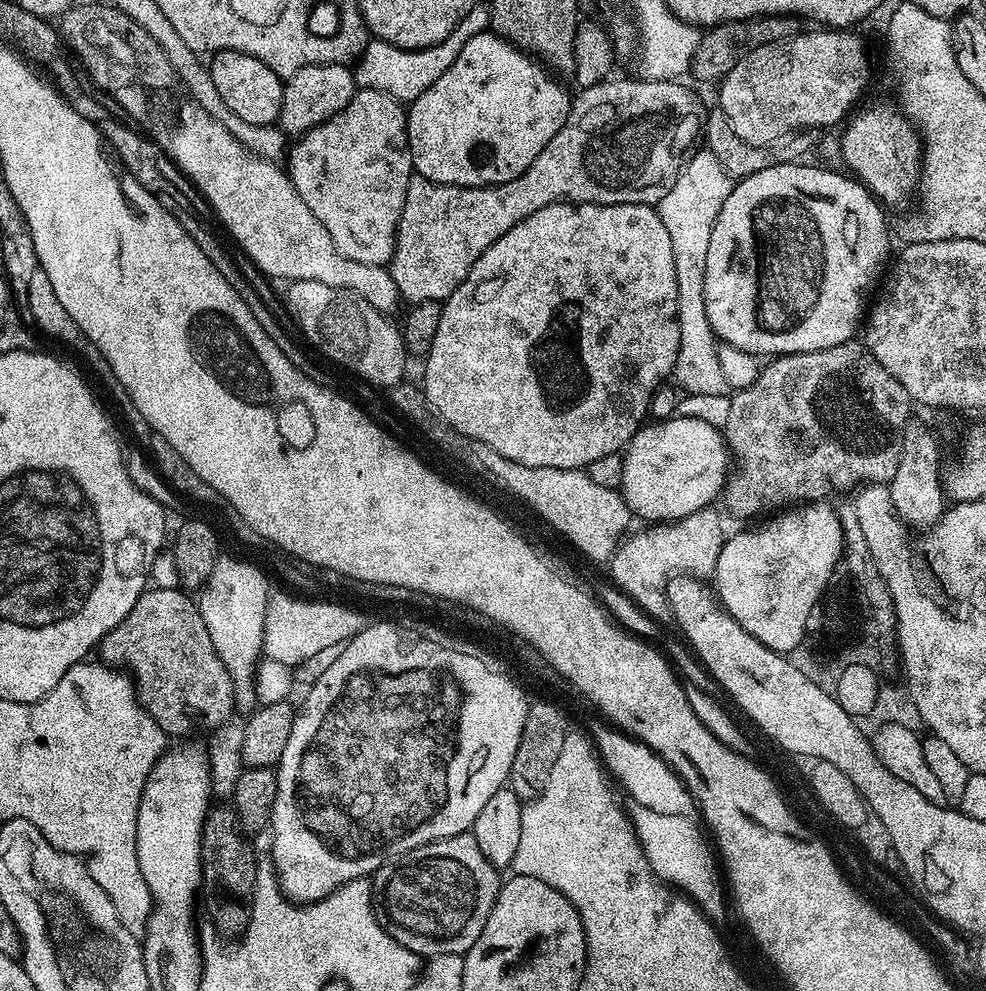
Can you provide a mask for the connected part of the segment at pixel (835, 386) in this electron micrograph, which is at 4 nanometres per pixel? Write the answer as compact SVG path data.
M850 339L844 344L830 346L826 350L814 350L813 352L789 352L787 356L778 356L769 359L767 363L759 369L757 380L753 385L746 386L740 391L733 391L730 396L730 412L722 421L722 431L728 446L729 453L734 457L734 471L722 493L722 500L728 503L728 508L736 516L756 516L763 517L768 514L768 504L780 505L780 500L788 500L795 505L792 496L802 497L804 502L820 502L825 498L820 495L820 480L824 476L832 476L831 481L836 490L848 488L851 484L855 486L869 484L888 484L894 478L898 470L898 462L902 454L902 438L904 437L904 426L913 415L913 400L908 397L902 382L870 354L870 350L862 342Z

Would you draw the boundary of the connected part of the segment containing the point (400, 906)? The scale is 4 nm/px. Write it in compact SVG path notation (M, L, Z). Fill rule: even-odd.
M471 831L451 836L445 840L435 840L418 846L414 850L389 859L388 863L372 873L372 909L378 922L406 950L414 950L422 958L431 958L442 954L463 954L478 942L486 918L500 893L501 873L478 850L478 842Z

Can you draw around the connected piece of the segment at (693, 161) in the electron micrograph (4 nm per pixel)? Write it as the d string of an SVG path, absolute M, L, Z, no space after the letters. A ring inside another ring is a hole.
M695 152L683 161L678 178L658 205L662 226L666 226L666 234L670 234L674 274L678 278L676 321L680 337L674 380L677 380L679 391L689 396L727 397L730 389L718 362L716 332L710 326L710 318L706 318L706 249L710 247L710 234L718 210L722 210L722 202L726 202L732 192L734 180L712 152Z

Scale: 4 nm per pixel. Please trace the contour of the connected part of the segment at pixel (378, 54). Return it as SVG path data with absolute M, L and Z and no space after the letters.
M482 2L474 6L474 10L470 10L470 14L466 14L466 18L462 18L462 22L454 26L454 30L450 30L446 39L429 48L399 48L385 40L384 46L389 48L371 48L366 45L354 64L356 87L385 92L401 102L414 101L418 94L430 90L430 86L434 86L434 82L438 82L438 78L442 78L442 74L450 70L454 58L462 54L462 46L466 46L466 42L470 42L476 34L489 31L491 23L491 7Z

